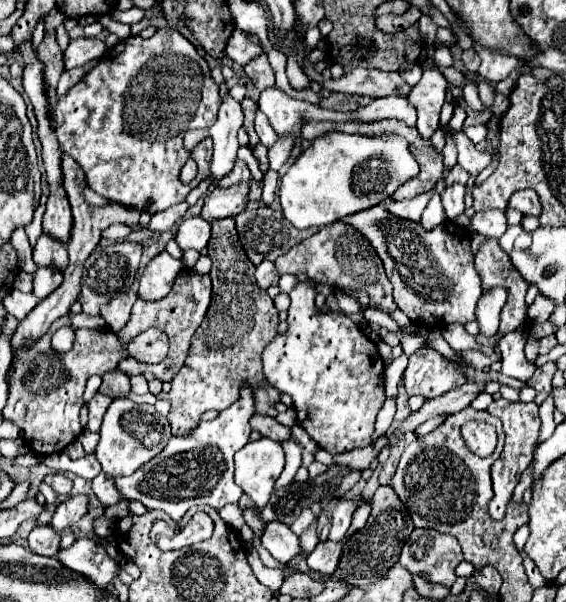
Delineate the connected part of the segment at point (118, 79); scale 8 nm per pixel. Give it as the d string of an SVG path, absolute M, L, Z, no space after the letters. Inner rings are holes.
M163 28L163 30L157 30L157 34L151 36L151 38L131 36L131 38L127 38L127 40L121 40L117 46L113 46L111 50L107 50L107 52L101 56L99 64L97 64L91 72L87 72L85 78L83 78L79 84L75 84L75 86L67 92L65 98L59 98L59 104L57 104L57 108L55 108L57 138L59 138L61 148L63 148L67 154L71 154L71 156L75 158L75 162L79 162L79 166L83 168L83 172L85 172L85 176L87 176L89 188L93 188L99 196L107 198L109 202L117 202L117 204L121 204L121 206L127 206L127 208L137 208L137 210L141 210L141 212L147 210L149 214L155 214L155 212L167 210L167 208L173 206L173 204L183 202L185 196L187 196L201 180L205 180L205 178L209 176L213 142L211 142L211 138L205 138L203 142L199 142L199 144L195 146L195 154L193 154L193 156L195 156L195 162L197 162L197 166L199 166L197 178L195 178L191 184L187 184L187 186L181 184L179 172L181 172L183 164L187 162L187 150L183 148L183 134L185 134L187 130L193 130L193 128L211 128L211 126L215 124L215 120L217 120L217 112L219 112L221 102L223 102L223 100L221 100L221 96L219 96L219 88L217 88L215 80L211 78L211 68L209 68L207 60L197 52L197 48L195 48L183 34L179 34L177 30L171 30L171 28ZM127 92L129 92L129 120L125 120L125 98L127 98ZM149 200L153 200L153 204L147 208L147 202L149 202Z

